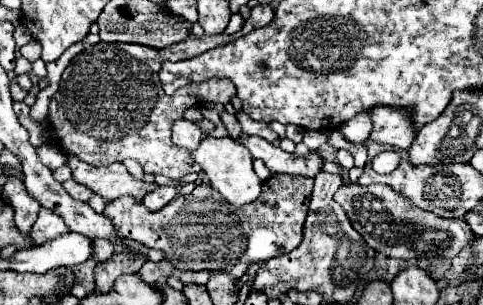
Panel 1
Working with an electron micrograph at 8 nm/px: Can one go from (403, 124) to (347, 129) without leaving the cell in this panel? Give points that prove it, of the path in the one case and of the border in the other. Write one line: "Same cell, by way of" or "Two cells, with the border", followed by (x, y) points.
Two cells, with the border (368, 143), (371, 133), (374, 132), (374, 122), (372, 122), (369, 112)

